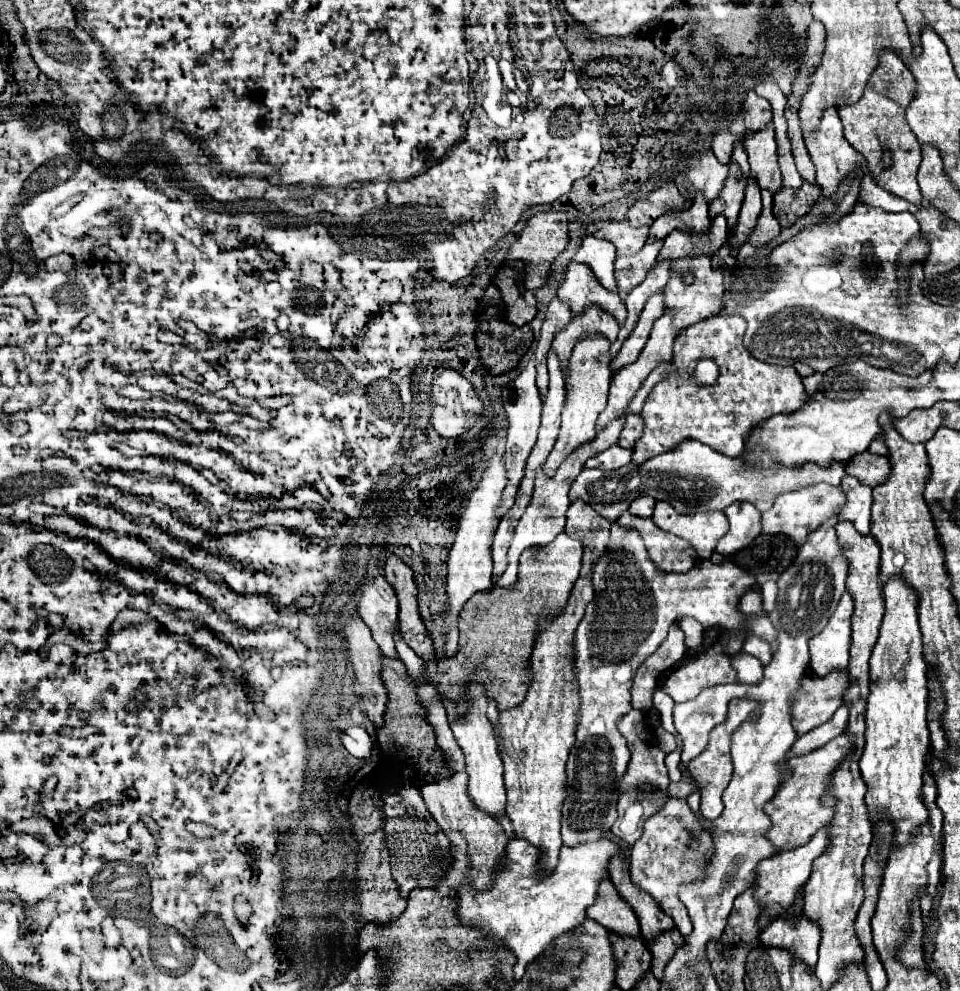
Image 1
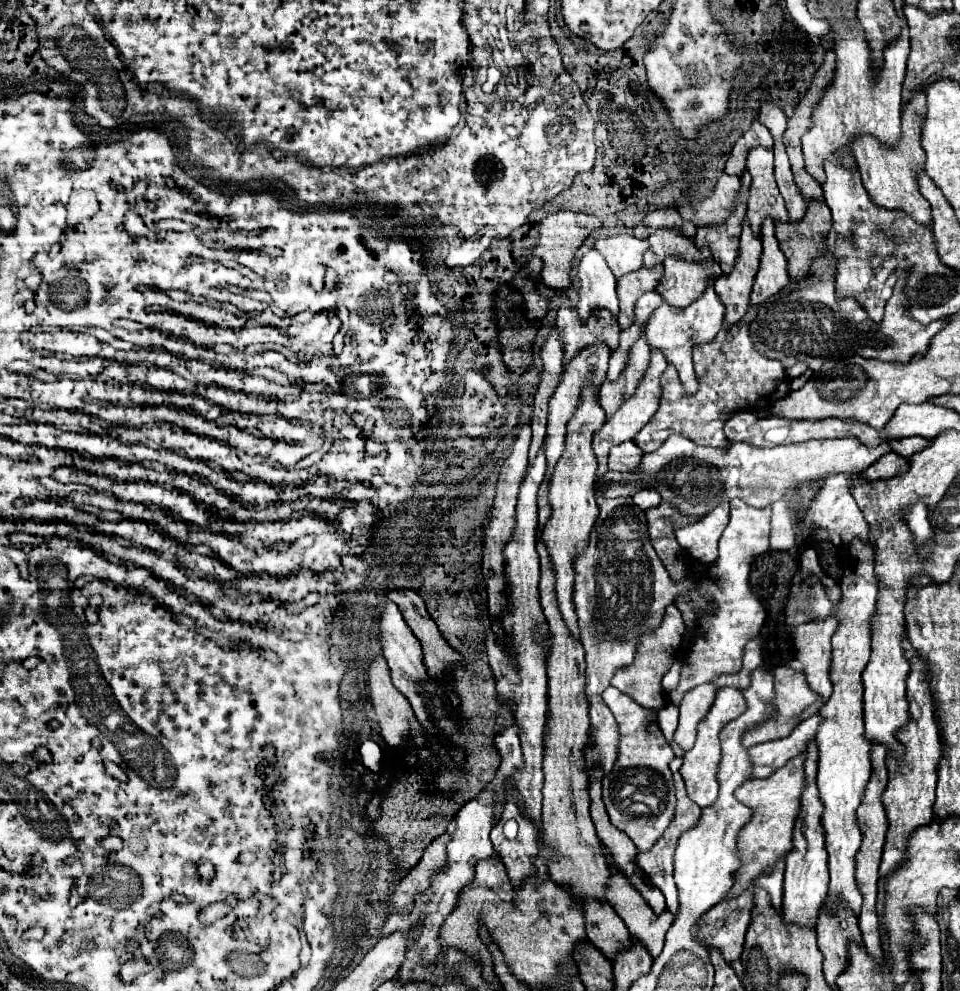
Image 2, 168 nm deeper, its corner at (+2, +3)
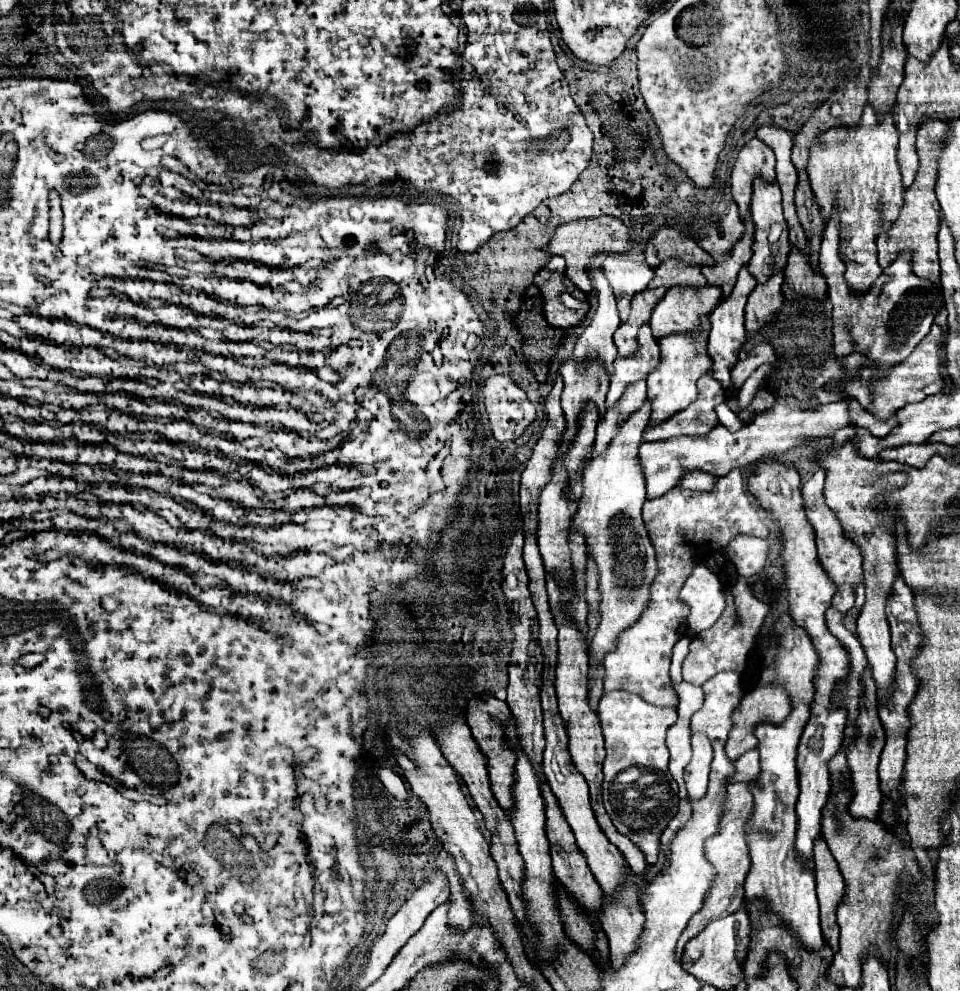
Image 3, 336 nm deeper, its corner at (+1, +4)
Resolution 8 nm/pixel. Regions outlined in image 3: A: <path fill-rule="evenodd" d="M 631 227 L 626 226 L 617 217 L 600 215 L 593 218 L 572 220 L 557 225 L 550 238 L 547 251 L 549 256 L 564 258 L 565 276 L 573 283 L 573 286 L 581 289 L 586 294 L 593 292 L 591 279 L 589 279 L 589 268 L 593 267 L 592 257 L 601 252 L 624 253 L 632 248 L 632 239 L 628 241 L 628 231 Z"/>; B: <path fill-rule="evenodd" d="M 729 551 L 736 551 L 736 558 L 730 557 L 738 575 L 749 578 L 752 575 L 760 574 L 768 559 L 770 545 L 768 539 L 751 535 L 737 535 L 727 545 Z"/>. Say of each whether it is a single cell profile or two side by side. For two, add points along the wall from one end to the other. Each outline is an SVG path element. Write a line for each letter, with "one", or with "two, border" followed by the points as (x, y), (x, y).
A: one
B: one

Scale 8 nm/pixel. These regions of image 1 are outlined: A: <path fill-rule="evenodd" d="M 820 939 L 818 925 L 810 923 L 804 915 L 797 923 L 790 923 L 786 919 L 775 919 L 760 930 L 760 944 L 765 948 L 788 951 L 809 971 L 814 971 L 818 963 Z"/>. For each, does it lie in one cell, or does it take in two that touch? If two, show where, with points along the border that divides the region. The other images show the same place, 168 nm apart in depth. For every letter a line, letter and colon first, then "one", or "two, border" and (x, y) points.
A: one

